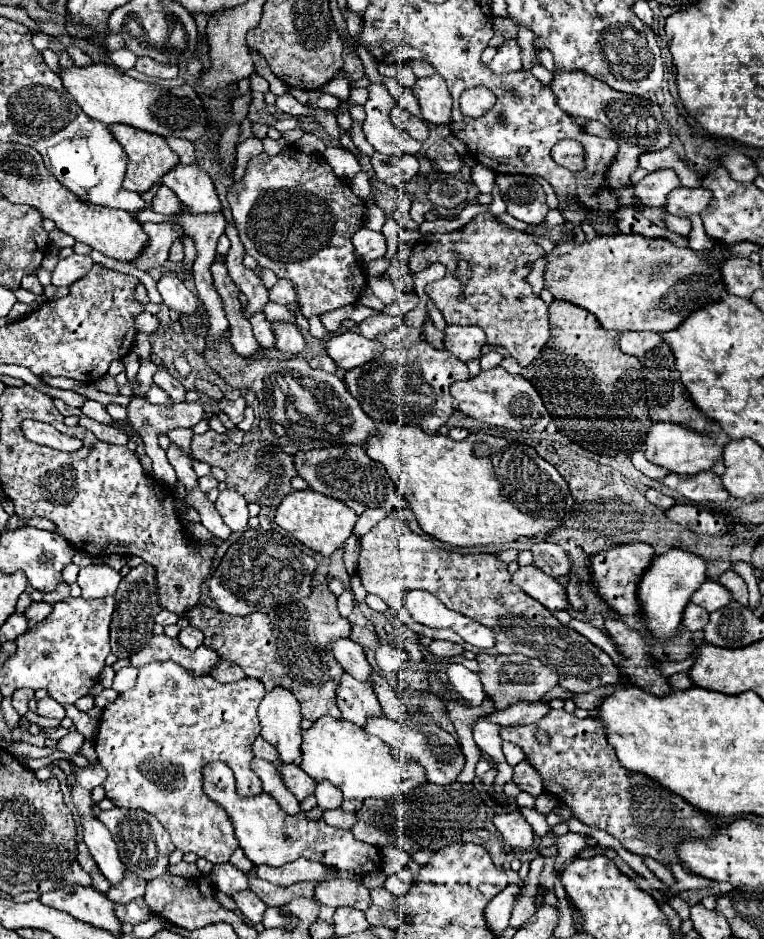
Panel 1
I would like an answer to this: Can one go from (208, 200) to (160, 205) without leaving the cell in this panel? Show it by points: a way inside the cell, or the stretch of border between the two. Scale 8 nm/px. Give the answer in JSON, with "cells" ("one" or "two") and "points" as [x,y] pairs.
{"cells":"two","points":[[160,183],[166,184],[177,194],[182,205],[185,207],[185,212]]}

